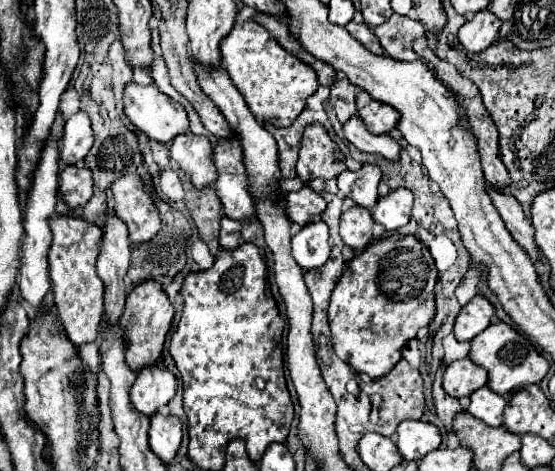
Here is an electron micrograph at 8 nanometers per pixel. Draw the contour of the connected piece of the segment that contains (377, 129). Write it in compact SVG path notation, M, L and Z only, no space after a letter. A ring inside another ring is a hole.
M365 90L357 94L357 110L367 130L373 134L387 134L399 122L399 112L393 106L373 100Z

